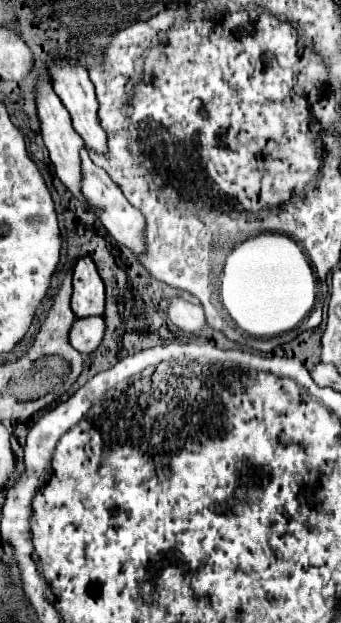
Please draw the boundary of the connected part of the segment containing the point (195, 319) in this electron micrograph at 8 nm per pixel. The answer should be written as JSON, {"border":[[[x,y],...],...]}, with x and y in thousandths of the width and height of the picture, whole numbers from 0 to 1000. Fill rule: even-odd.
{"border":[[[516,478],[499,485],[493,507],[522,526],[545,533],[581,533],[604,523],[604,507],[598,507],[592,491],[569,491],[534,478]]]}

